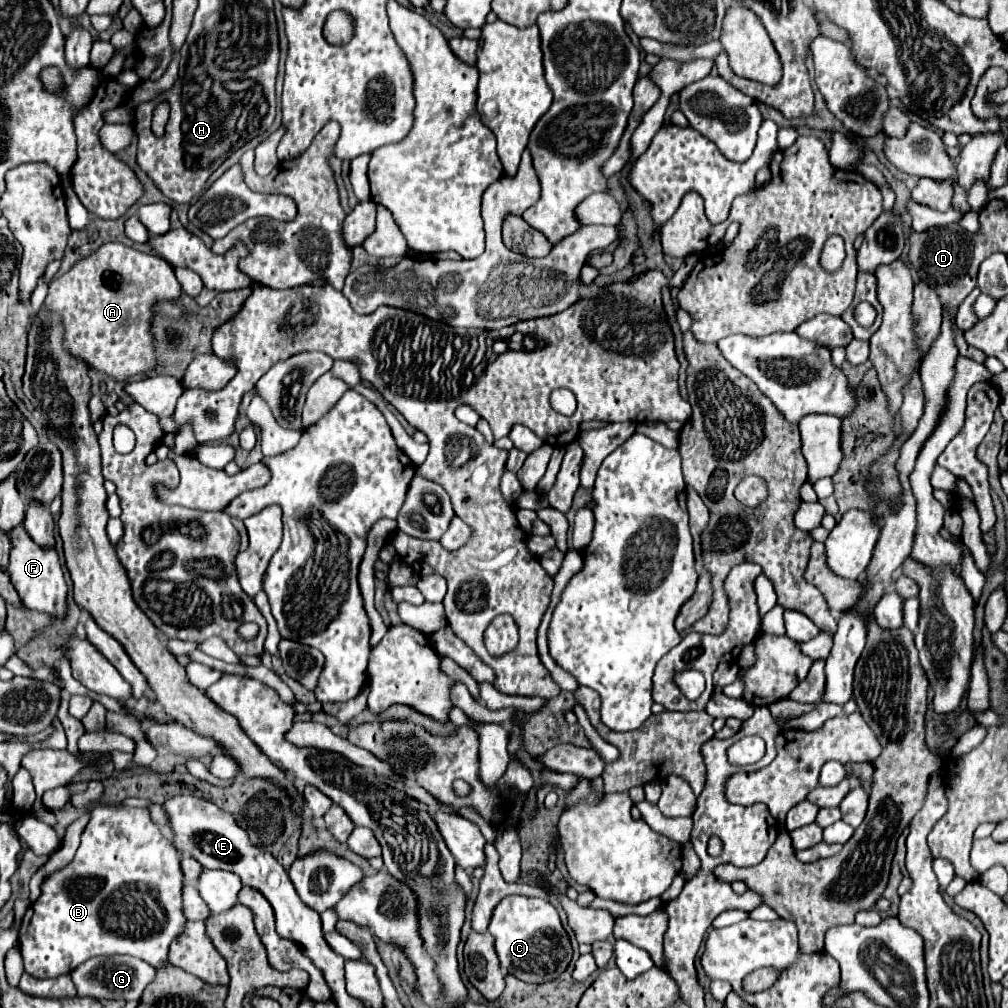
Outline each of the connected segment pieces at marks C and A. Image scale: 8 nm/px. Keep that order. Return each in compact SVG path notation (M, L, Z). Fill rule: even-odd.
M509 896L505 898L493 912L489 932L495 938L495 948L501 960L501 968L523 982L541 984L555 980L561 972L567 970L573 948L567 932L561 926L559 914L551 902L543 898L527 898L527 896Z
M113 242L113 244L103 244L93 256L79 260L67 274L51 280L45 306L63 316L65 348L69 348L69 352L75 354L77 358L85 360L91 368L101 370L123 384L129 380L129 376L155 366L151 334L149 334L153 304L175 300L179 292L181 286L175 278L175 272L163 258L143 254L129 246Z

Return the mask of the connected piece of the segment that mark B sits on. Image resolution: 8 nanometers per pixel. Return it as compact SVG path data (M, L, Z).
M93 808L73 862L61 872L49 876L41 890L39 900L27 908L19 930L25 972L35 978L69 974L85 960L109 954L137 956L153 968L161 968L169 964L169 946L173 940L177 940L187 922L181 898L181 854L153 824L147 808Z

